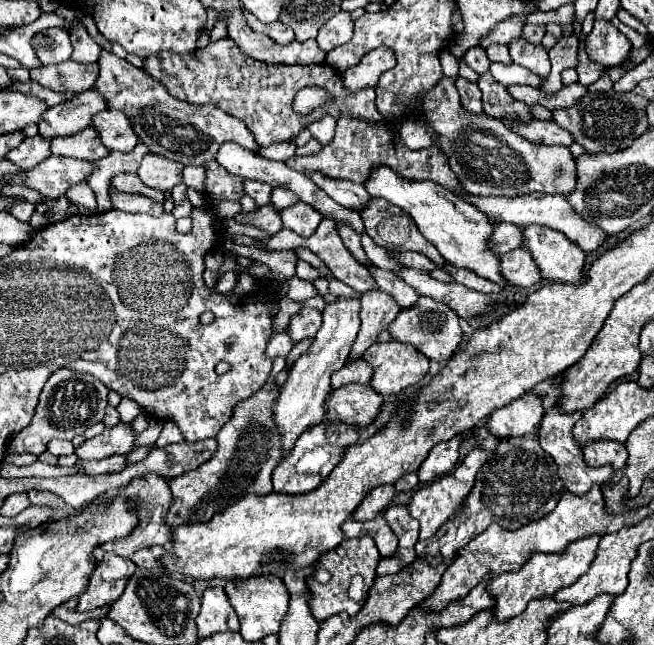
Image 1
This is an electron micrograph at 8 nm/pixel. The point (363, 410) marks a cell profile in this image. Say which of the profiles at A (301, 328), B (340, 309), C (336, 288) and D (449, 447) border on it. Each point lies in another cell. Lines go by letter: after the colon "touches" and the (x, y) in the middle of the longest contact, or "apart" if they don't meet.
A: apart
B: touches (326, 403)
C: apart
D: apart

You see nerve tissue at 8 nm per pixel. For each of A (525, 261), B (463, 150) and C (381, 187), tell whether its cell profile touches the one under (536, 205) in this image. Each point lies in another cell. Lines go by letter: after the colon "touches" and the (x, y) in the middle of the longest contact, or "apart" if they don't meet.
A: apart
B: touches (513, 196)
C: touches (474, 206)

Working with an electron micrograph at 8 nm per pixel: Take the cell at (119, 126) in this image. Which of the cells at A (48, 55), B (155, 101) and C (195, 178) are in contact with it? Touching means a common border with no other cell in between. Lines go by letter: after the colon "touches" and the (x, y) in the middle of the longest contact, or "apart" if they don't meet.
A: apart
B: touches (128, 118)
C: apart

